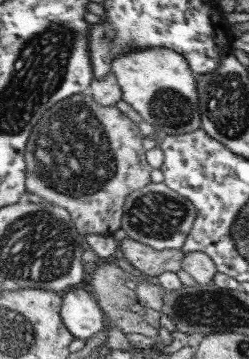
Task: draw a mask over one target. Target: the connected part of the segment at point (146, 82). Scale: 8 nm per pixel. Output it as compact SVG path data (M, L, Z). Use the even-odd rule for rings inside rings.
M146 48L116 56L112 74L122 86L123 100L162 133L182 135L202 128L199 83L187 57L168 48Z

